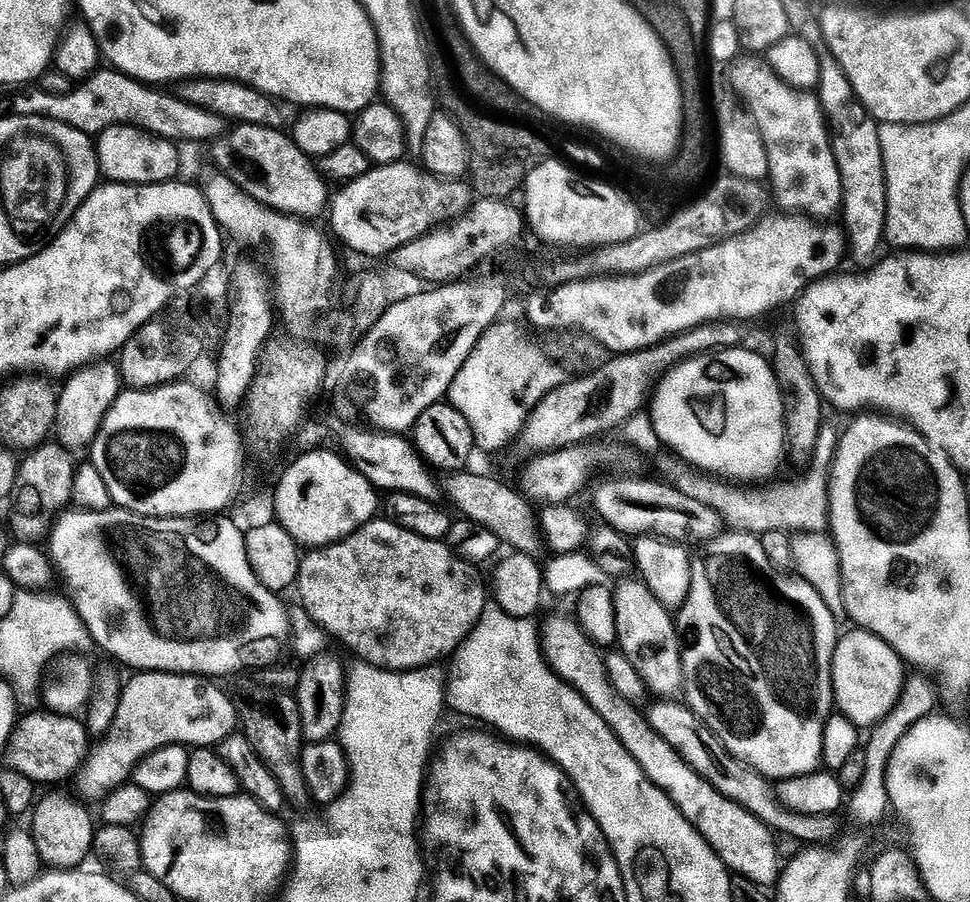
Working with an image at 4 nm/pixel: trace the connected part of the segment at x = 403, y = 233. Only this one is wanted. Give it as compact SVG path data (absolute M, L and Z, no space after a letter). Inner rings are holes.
M406 162L376 166L364 176L345 183L340 193L330 200L330 228L344 244L349 244L356 252L364 256L384 256L396 252L405 244L421 237L424 220L444 220L460 204L460 192L452 182L438 182L436 177L418 172L418 175ZM340 216L356 216L356 220L364 220L364 228L356 228L356 232L344 232L344 224L340 224Z

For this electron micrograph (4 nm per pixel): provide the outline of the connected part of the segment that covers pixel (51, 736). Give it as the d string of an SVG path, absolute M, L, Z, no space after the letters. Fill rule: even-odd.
M39 710L34 712L24 720L21 719L17 723L16 731L12 735L12 739L6 749L7 767L18 770L22 774L26 774L26 778L30 778L38 786L44 784L52 784L48 786L60 786L63 780L68 780L77 775L84 767L90 756L90 737L88 729L85 727L85 721L77 718L75 715L60 716L47 710Z

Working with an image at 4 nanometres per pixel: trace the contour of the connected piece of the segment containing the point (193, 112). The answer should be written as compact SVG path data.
M113 68L97 69L67 94L50 94L35 85L17 89L13 111L19 116L42 116L68 124L91 136L98 136L110 126L130 125L164 137L175 144L182 142L209 143L224 130L224 122L212 112L188 104L179 95L166 94L164 90L146 85Z

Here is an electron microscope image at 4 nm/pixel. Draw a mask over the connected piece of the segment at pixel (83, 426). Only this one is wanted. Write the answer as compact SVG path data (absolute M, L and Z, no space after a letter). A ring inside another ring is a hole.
M100 358L85 367L77 368L67 377L64 389L60 388L58 428L64 431L63 443L71 449L87 449L98 434L106 414L122 391L120 369L111 359Z

